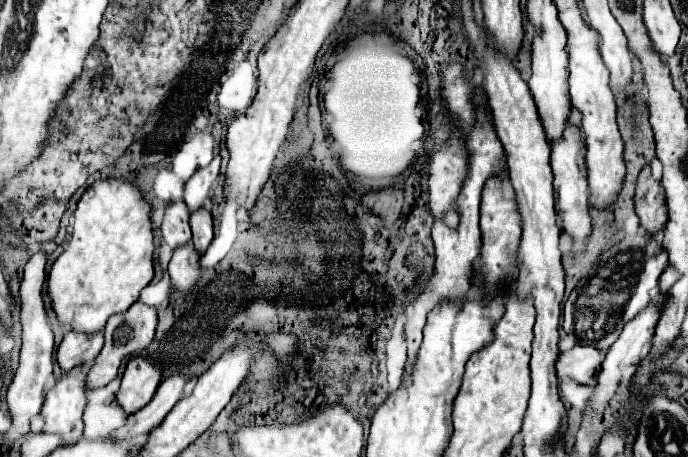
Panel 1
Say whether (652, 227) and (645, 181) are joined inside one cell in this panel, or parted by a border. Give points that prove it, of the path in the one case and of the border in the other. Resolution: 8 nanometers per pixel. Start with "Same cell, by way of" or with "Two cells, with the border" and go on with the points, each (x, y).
Same cell, by way of (651, 202), (653, 190)

